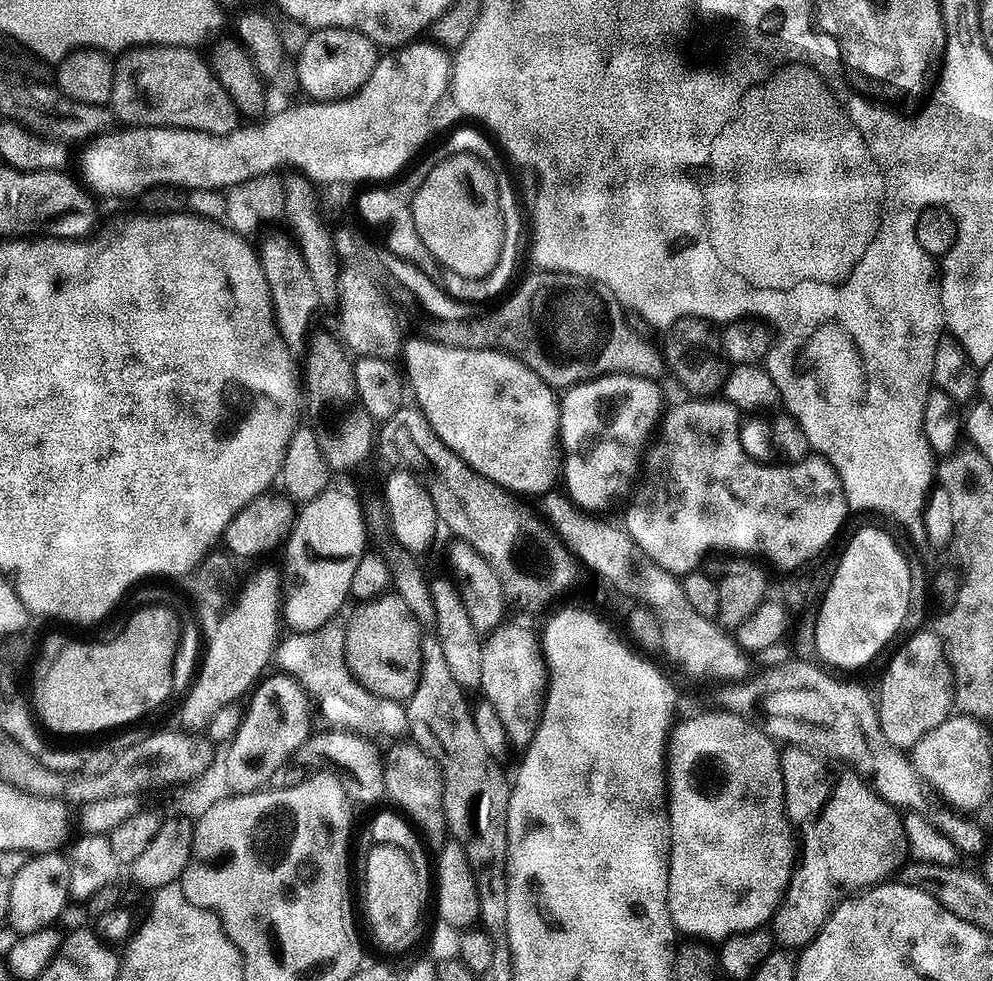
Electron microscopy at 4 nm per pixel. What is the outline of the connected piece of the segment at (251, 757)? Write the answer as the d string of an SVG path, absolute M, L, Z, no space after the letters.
M270 674L265 675L263 679L259 681L255 685L254 691L251 693L252 701L247 701L246 704L246 711L244 713L244 720L238 726L238 730L236 731L236 737L232 739L232 741L227 745L226 751L228 753L223 753L222 756L222 764L224 760L224 776L228 779L228 784L233 793L239 794L241 792L259 792L261 789L265 787L269 783L268 780L271 778L272 775L275 774L276 771L279 770L280 767L283 766L287 760L291 761L293 757L296 755L296 750L302 746L302 742L306 742L306 738L310 735L313 731L314 725L311 724L310 716L308 714L308 700L310 700L309 693L305 691L303 685L299 683L294 677L287 675L287 674L277 674L278 676L270 676Z

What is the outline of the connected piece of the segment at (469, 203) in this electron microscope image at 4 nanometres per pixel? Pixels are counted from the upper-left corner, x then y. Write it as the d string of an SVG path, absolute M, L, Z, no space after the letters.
M458 153L434 166L434 170L427 175L426 182L422 182L416 197L412 199L412 213L414 226L418 234L422 234L422 242L426 242L426 250L434 254L443 268L454 270L454 274L462 274L466 278L482 278L490 274L490 270L494 270L502 254L503 216L499 212L496 176L476 156Z

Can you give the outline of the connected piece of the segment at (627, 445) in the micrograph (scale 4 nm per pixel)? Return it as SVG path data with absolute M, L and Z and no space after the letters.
M609 374L574 384L563 393L562 484L573 504L588 506L584 504L614 499L627 486L628 472L635 473L641 467L646 445L662 416L656 384L655 379L646 376Z

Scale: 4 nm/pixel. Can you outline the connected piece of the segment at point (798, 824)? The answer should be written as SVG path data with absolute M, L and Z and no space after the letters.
M788 746L780 753L780 769L784 783L784 810L798 833L798 859L792 870L788 889L770 921L772 939L781 949L802 950L822 930L830 914L841 900L859 894L877 884L885 883L891 874L899 873L906 863L908 843L901 813L886 803L847 766L831 768L819 760L815 751L803 746Z

